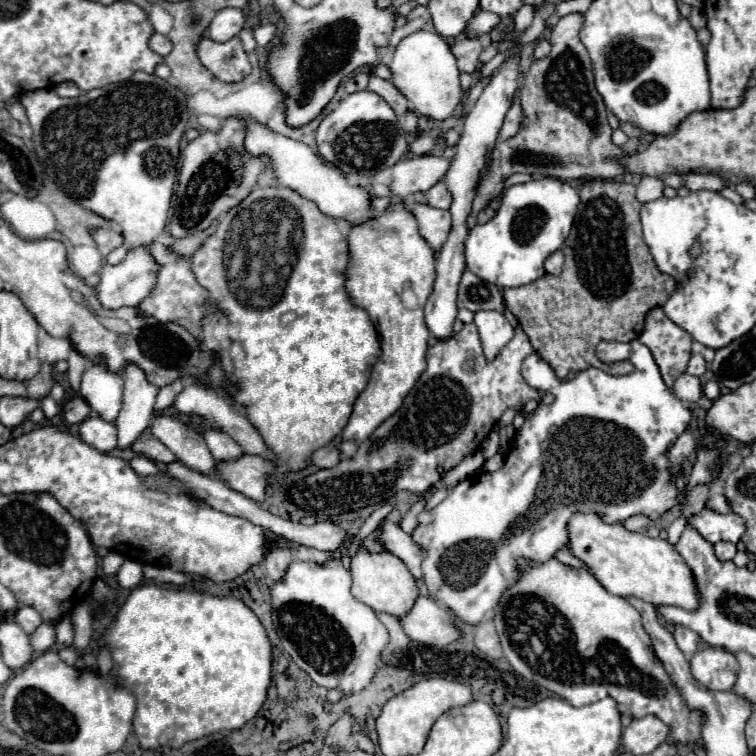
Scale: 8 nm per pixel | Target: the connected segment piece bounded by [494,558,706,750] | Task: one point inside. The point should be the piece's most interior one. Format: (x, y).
(559, 627)

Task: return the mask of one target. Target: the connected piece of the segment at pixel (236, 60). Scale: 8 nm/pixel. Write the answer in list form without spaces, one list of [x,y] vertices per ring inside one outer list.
[[[202,36],[196,46],[196,54],[200,62],[222,82],[240,82],[252,74],[252,64],[238,36],[228,42],[216,42]]]

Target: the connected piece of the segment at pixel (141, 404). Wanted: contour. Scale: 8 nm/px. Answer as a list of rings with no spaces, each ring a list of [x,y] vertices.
[[[128,362],[124,366],[122,414],[118,414],[118,448],[128,448],[148,426],[154,416],[158,386],[148,382],[142,368]]]

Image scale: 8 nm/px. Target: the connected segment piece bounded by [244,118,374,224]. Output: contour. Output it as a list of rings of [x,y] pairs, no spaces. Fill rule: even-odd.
[[[246,118],[248,128],[246,128],[246,148],[250,154],[258,156],[258,154],[268,154],[270,156],[270,166],[276,170],[276,178],[282,186],[292,188],[294,192],[298,192],[300,196],[314,200],[316,206],[332,216],[332,218],[344,218],[350,224],[362,224],[364,220],[372,218],[372,208],[370,208],[370,194],[360,188],[360,186],[350,186],[346,182],[346,178],[340,174],[340,170],[328,162],[322,162],[320,156],[316,156],[316,152],[298,140],[280,136],[268,128],[264,128],[264,124],[258,124],[252,118]]]

